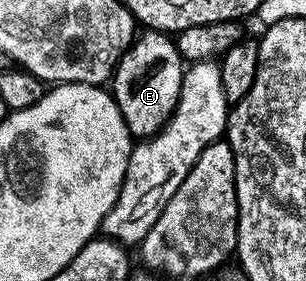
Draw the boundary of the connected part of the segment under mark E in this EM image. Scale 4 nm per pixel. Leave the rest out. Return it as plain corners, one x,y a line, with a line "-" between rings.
144,31
123,53
109,81
109,91
115,97
132,137
154,136
167,125
167,119
179,101
184,71
185,61
179,53
179,45
166,32

